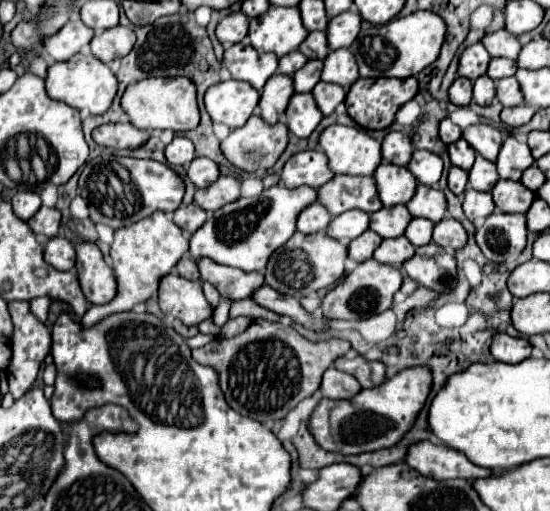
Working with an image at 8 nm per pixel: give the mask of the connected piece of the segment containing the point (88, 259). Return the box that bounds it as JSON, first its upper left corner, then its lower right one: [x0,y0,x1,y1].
[76,242,116,304]

